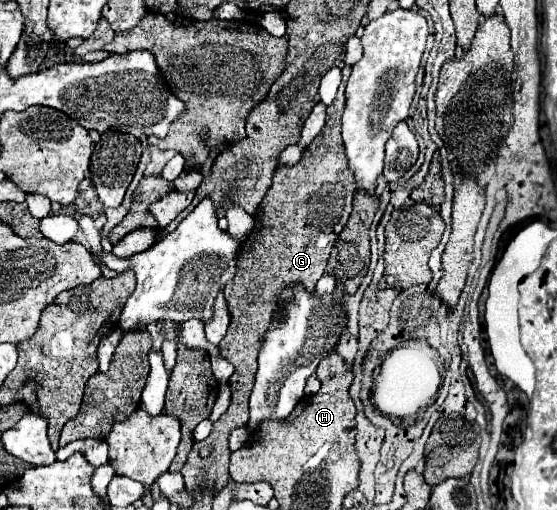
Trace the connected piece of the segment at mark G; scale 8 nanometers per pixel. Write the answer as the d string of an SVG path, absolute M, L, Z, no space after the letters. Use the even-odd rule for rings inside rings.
M343 66L343 80L333 104L327 106L327 122L317 138L305 148L303 160L291 168L275 170L273 186L265 194L255 212L255 230L239 246L237 270L233 280L225 286L225 298L231 312L231 324L227 336L219 344L221 356L235 366L235 372L229 380L231 386L231 406L227 412L213 424L213 430L207 440L193 444L181 474L185 478L185 488L195 492L201 480L215 480L217 488L223 488L229 476L229 456L227 446L229 434L237 426L245 426L249 420L249 394L255 382L257 372L257 352L261 348L263 336L269 330L275 308L279 308L279 294L283 288L301 282L307 290L313 292L315 282L323 276L331 248L349 220L351 202L355 194L355 176L351 176L345 146L341 140L341 114L345 108L345 84L349 80L351 66ZM211 444L213 452L209 458L201 458L199 450Z

